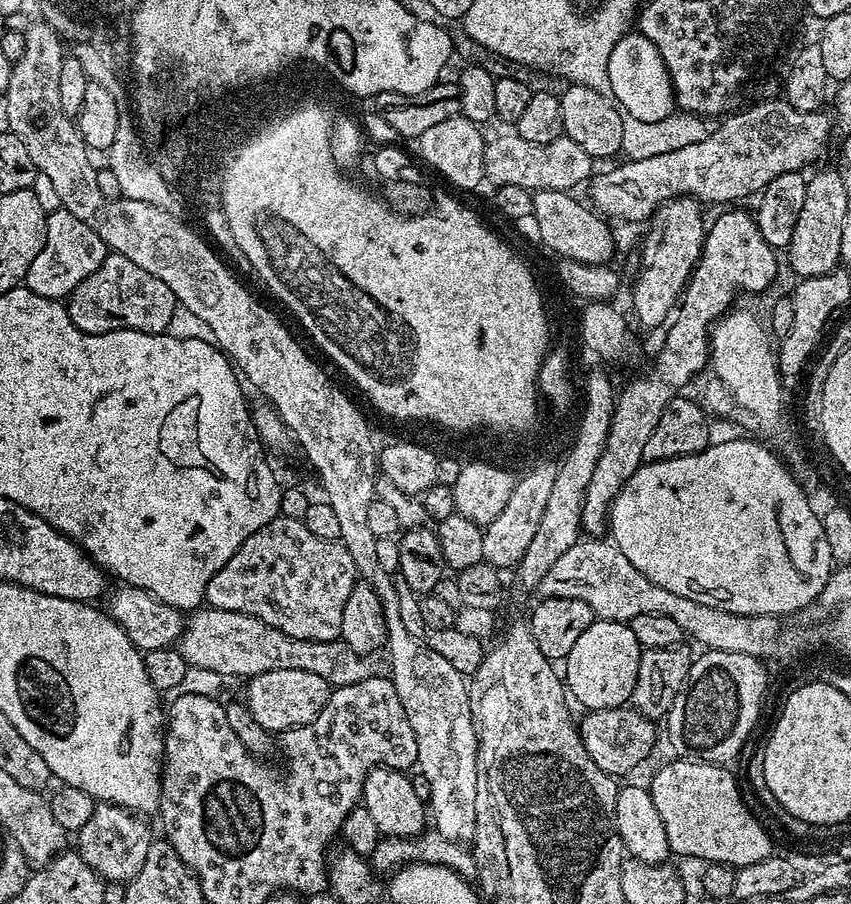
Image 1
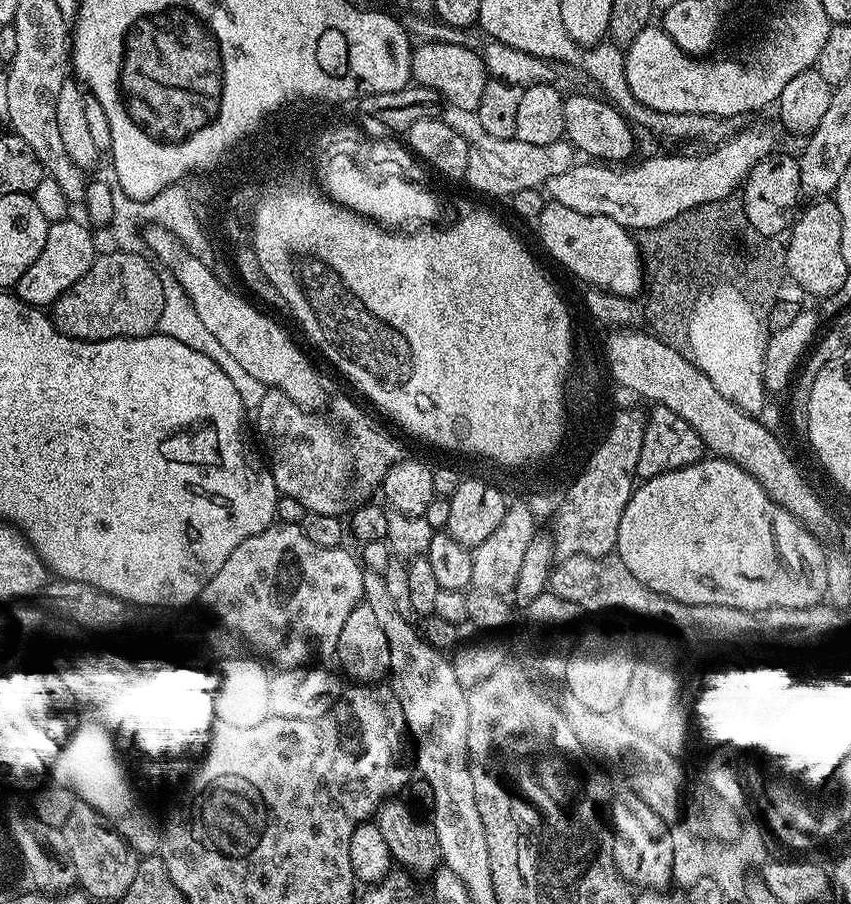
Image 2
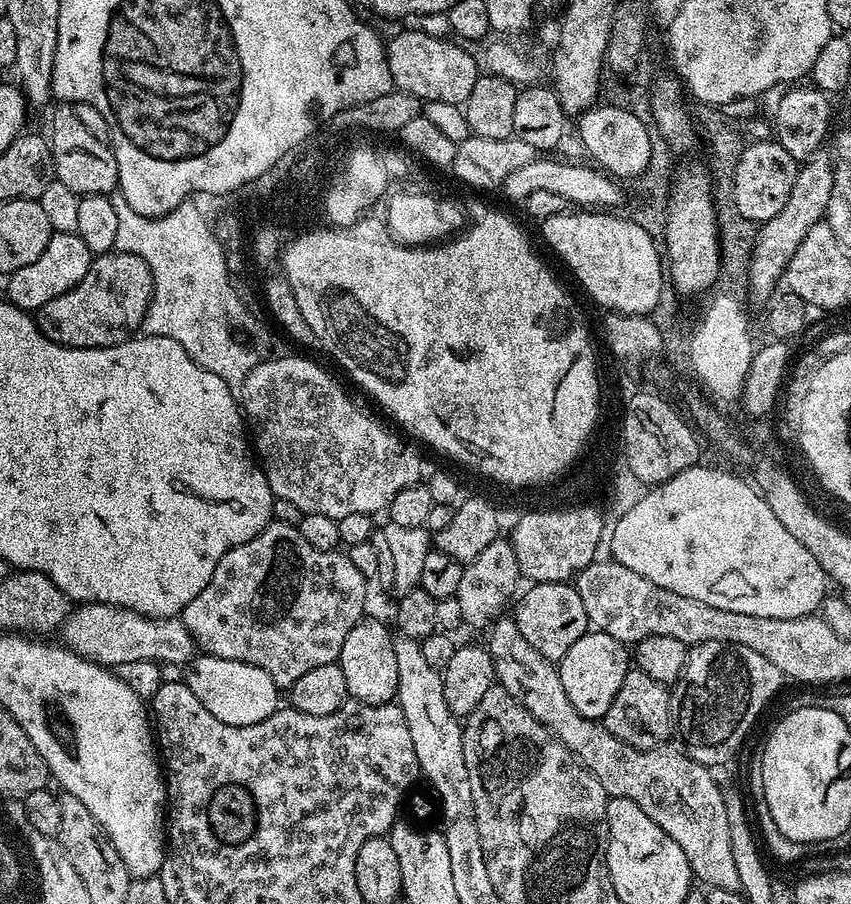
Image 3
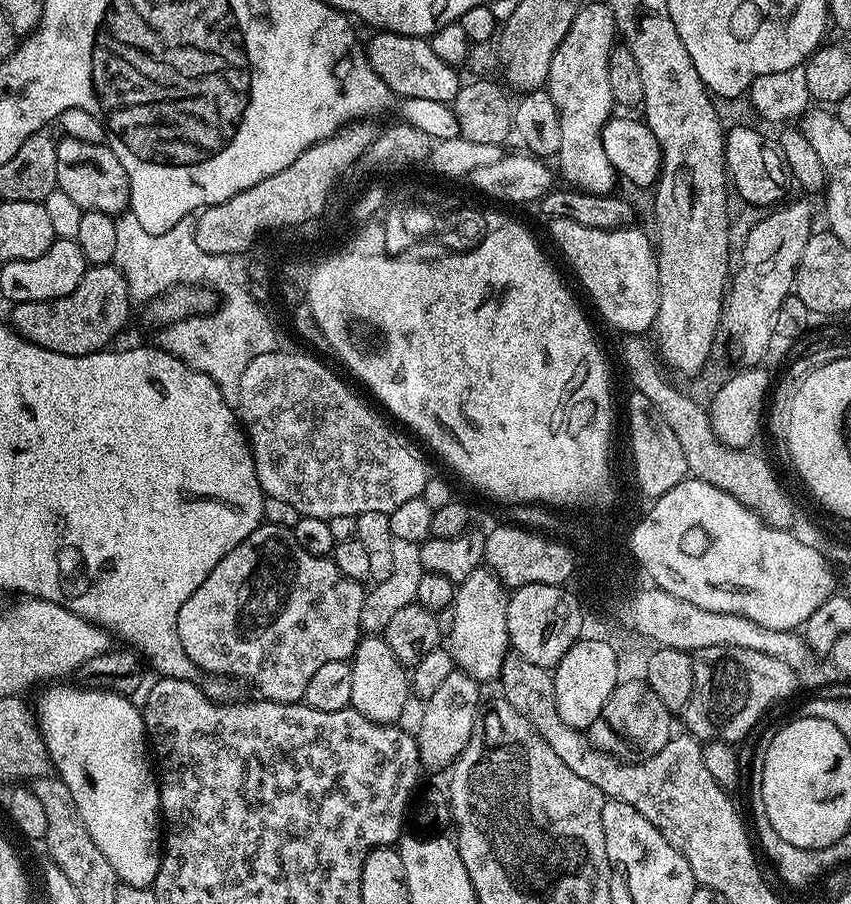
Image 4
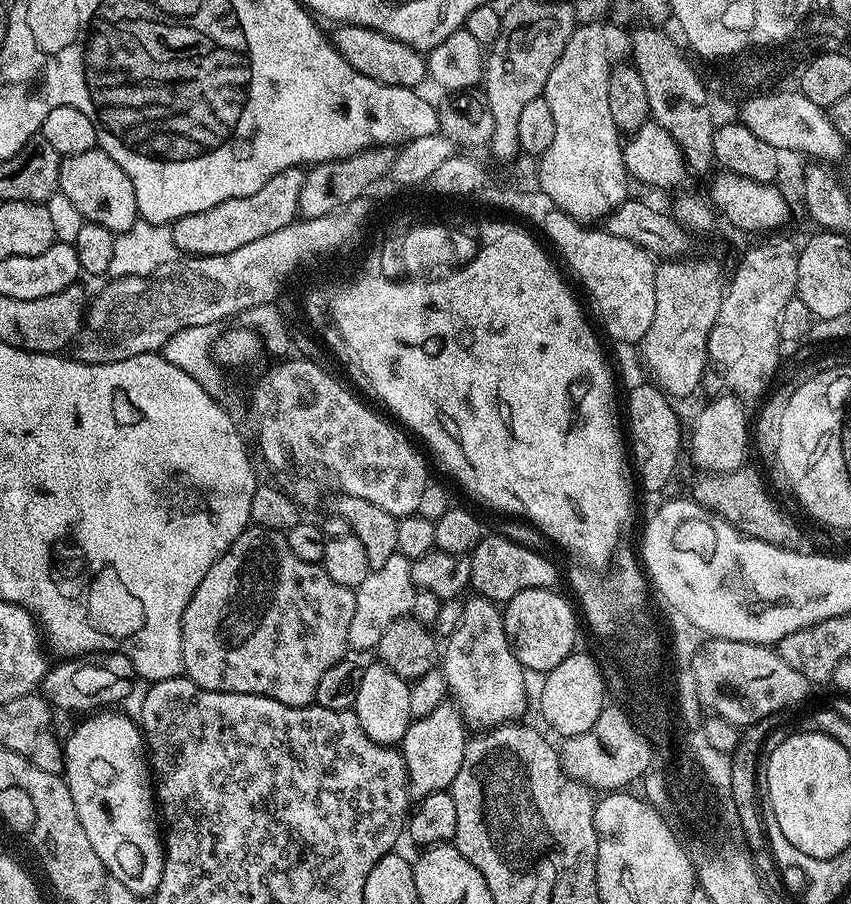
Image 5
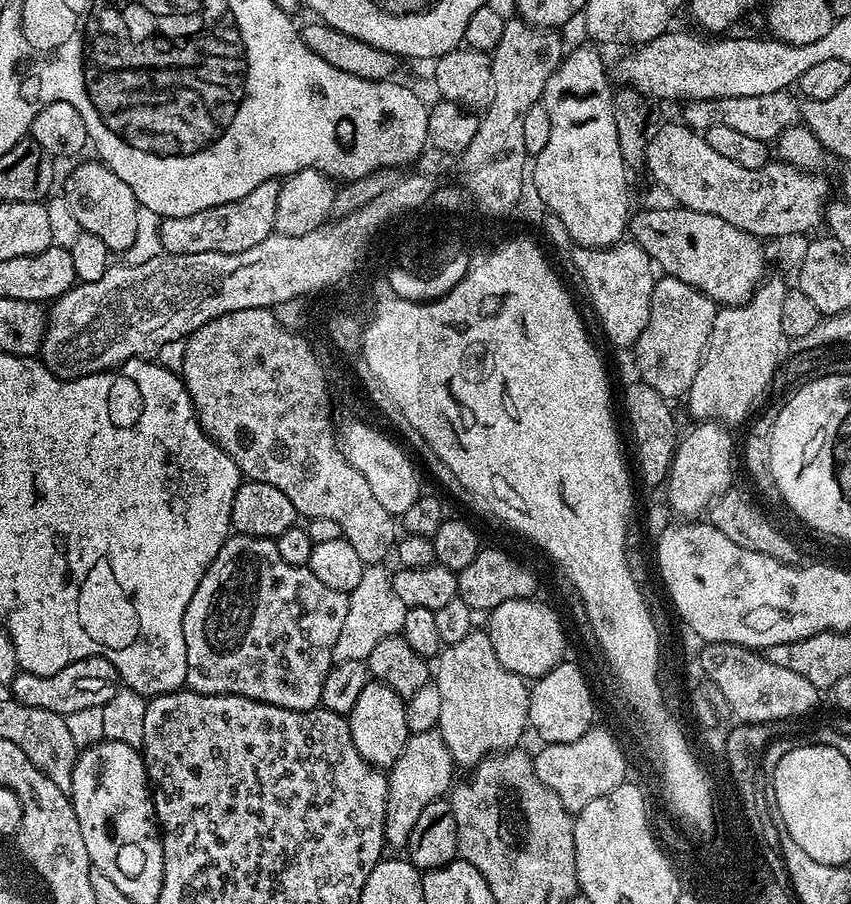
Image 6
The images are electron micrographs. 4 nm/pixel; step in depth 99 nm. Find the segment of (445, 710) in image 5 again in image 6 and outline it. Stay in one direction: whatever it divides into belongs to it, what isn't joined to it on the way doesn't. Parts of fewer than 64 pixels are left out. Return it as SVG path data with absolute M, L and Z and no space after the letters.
M439 731L413 732L409 735L402 754L398 754L398 758L387 773L388 801L384 842L389 849L407 849L408 835L410 830L414 830L414 822L418 822L422 810L426 810L430 802L441 799L453 787L452 771L452 755Z

